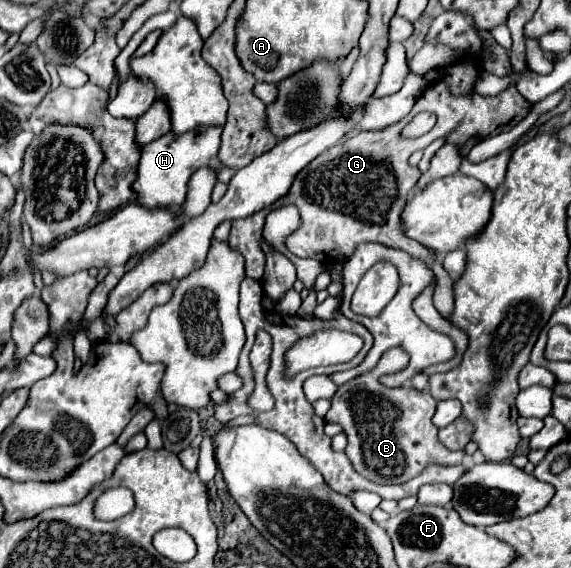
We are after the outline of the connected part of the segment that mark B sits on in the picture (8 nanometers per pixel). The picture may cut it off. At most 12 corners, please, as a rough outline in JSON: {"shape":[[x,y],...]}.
{"shape":[[376,370],[342,384],[326,422],[374,484],[462,464],[432,424],[436,400],[386,388]]}

